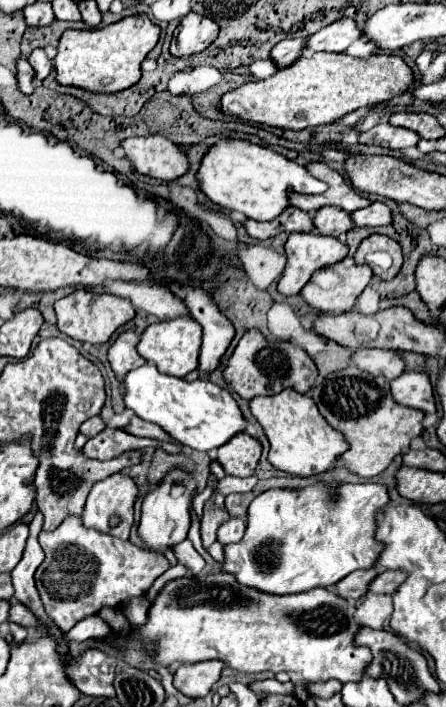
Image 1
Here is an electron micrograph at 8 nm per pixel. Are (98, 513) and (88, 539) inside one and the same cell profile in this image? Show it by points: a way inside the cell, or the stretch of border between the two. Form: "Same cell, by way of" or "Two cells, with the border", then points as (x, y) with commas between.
Two cells, with the border (81, 517), (85, 527), (99, 530), (104, 534), (111, 534), (120, 540), (129, 540)

